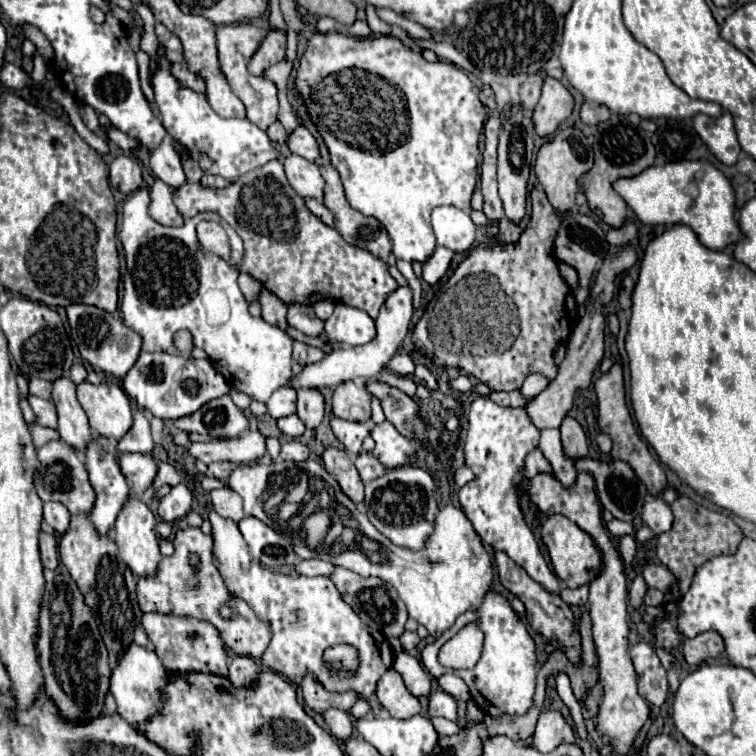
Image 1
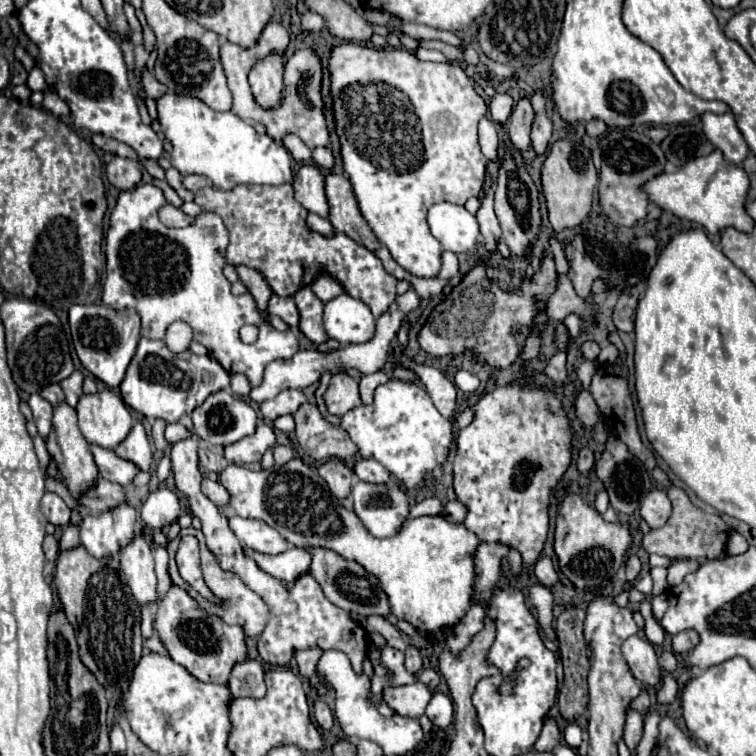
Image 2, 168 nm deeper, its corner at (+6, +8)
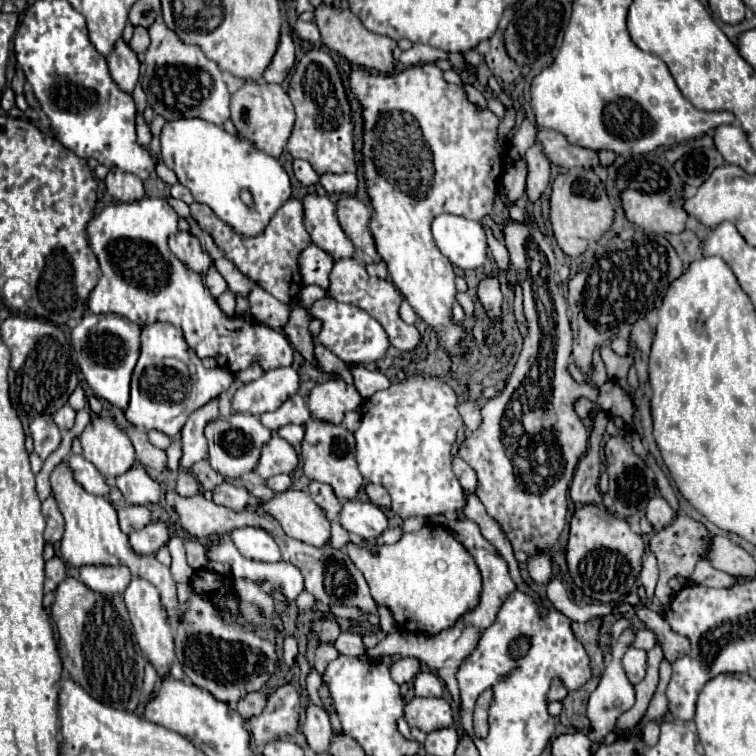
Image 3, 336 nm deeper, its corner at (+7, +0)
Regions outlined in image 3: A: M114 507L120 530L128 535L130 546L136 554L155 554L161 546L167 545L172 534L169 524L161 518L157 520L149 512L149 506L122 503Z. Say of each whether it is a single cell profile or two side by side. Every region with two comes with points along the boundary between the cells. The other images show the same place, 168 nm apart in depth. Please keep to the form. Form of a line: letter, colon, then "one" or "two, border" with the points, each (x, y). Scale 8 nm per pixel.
A: two, border (153, 517), (141, 527), (135, 528), (127, 534)

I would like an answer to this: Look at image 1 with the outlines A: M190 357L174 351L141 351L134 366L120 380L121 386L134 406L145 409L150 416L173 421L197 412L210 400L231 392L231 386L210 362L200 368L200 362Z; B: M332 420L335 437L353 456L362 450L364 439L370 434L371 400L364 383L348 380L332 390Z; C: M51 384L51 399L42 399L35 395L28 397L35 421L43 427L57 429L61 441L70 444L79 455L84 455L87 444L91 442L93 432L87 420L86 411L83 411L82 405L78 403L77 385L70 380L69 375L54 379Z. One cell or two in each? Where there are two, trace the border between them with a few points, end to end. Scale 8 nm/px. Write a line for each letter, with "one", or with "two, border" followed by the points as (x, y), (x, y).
A: one
B: two, border (333, 417), (357, 421), (369, 426)
C: two, border (51, 398), (56, 411), (57, 428)

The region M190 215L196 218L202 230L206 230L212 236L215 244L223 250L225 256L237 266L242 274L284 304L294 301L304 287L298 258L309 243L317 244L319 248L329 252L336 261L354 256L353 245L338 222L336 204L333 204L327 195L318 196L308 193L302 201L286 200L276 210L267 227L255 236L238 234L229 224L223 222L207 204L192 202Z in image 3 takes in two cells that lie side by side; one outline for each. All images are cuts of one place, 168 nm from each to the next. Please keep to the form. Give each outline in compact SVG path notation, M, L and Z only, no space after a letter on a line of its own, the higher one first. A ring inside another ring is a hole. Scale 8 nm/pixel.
M307 194L303 197L304 225L312 243L329 252L333 259L354 256L354 248L341 228L337 215L336 204L329 197Z
M289 199L282 204L275 215L269 220L267 227L255 236L244 236L238 234L226 222L223 222L207 204L192 202L190 204L190 215L196 218L199 227L209 233L215 244L237 269L251 279L255 285L264 288L271 296L277 298L284 304L296 299L299 291L304 287L302 273L298 266L298 258L304 248L312 243L310 234L304 225L304 211L302 201Z

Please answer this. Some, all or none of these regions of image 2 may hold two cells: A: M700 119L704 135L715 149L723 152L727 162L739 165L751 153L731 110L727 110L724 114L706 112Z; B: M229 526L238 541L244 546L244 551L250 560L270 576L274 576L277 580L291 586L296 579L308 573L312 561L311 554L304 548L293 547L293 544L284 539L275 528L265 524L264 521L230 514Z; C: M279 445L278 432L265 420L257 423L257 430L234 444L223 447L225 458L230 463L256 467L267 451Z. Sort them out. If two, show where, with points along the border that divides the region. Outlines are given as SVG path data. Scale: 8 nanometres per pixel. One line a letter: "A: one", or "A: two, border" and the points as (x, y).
A: one
B: two, border (292, 547), (275, 554), (244, 548)
C: one

